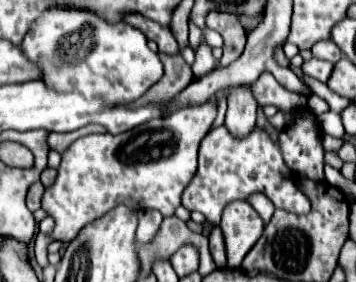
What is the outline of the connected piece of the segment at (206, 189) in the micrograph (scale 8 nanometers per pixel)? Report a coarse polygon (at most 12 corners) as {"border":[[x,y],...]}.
{"border":[[224,126],[200,144],[182,206],[218,226],[228,202],[256,192],[310,212],[278,144]]}

